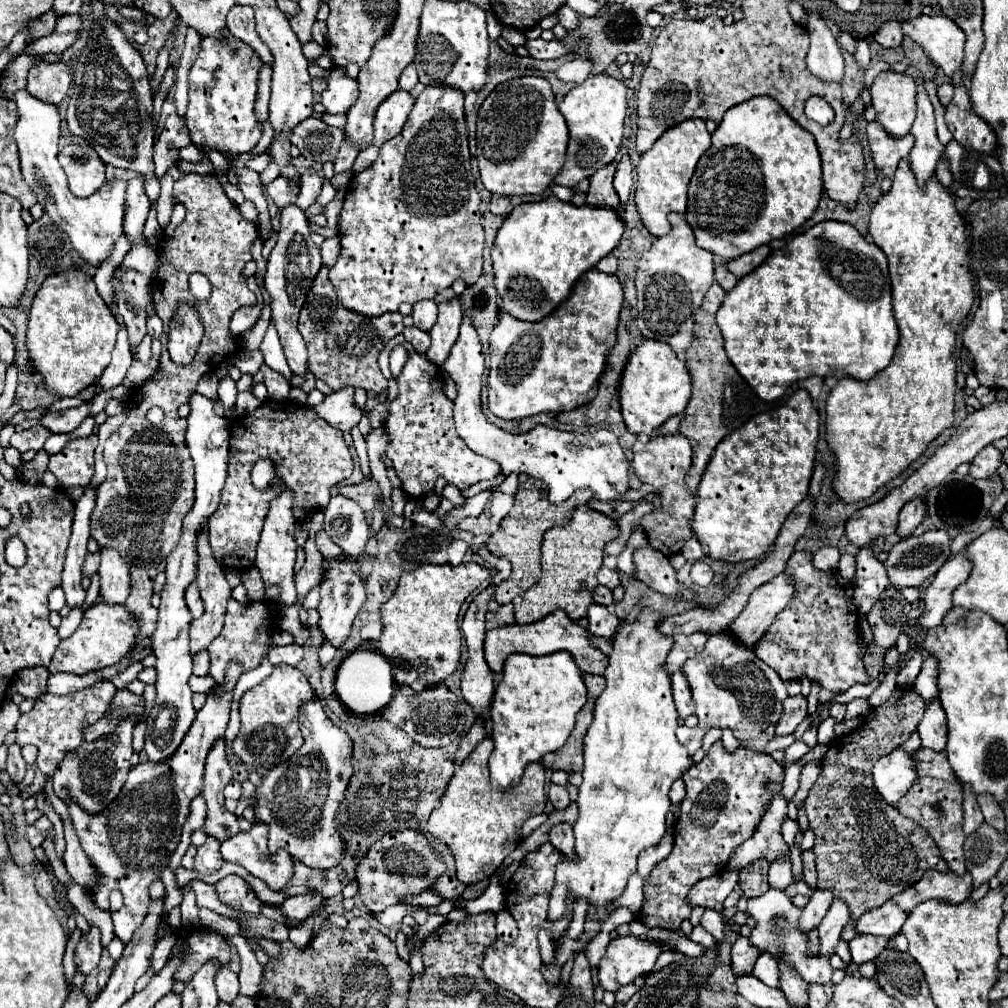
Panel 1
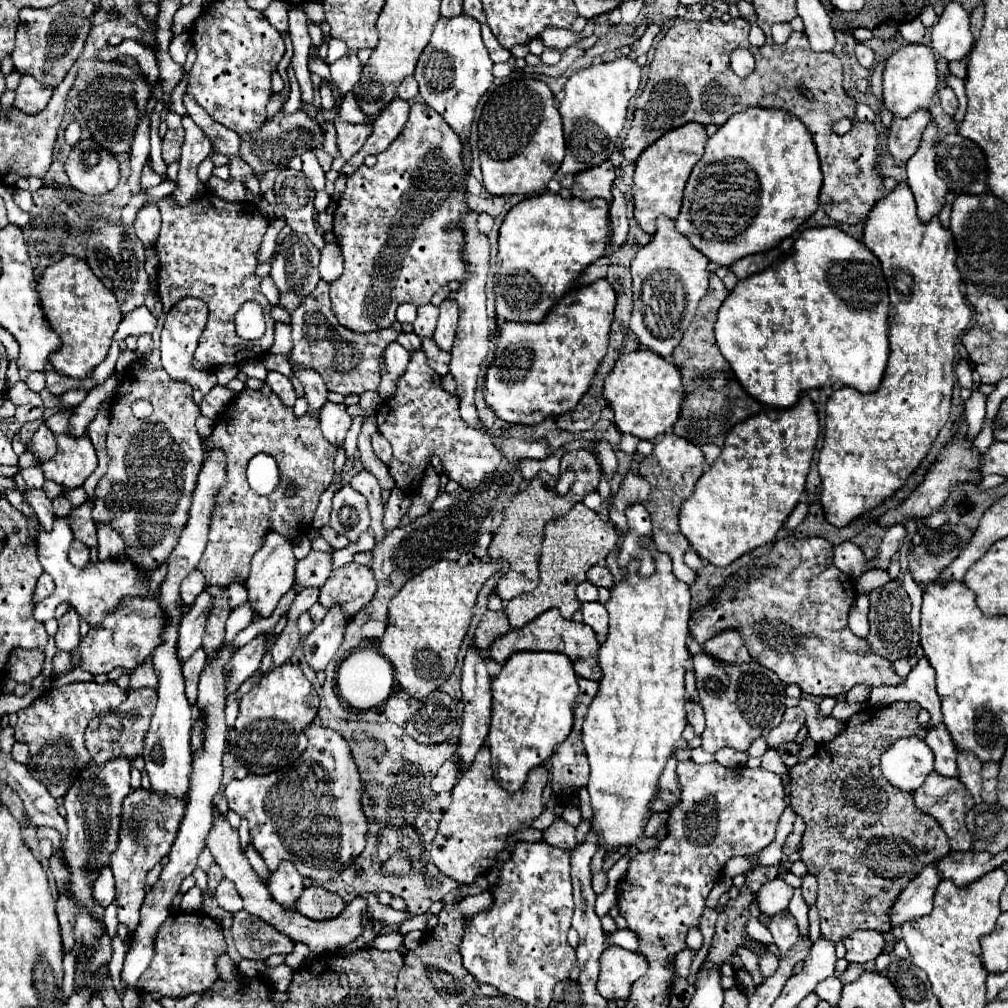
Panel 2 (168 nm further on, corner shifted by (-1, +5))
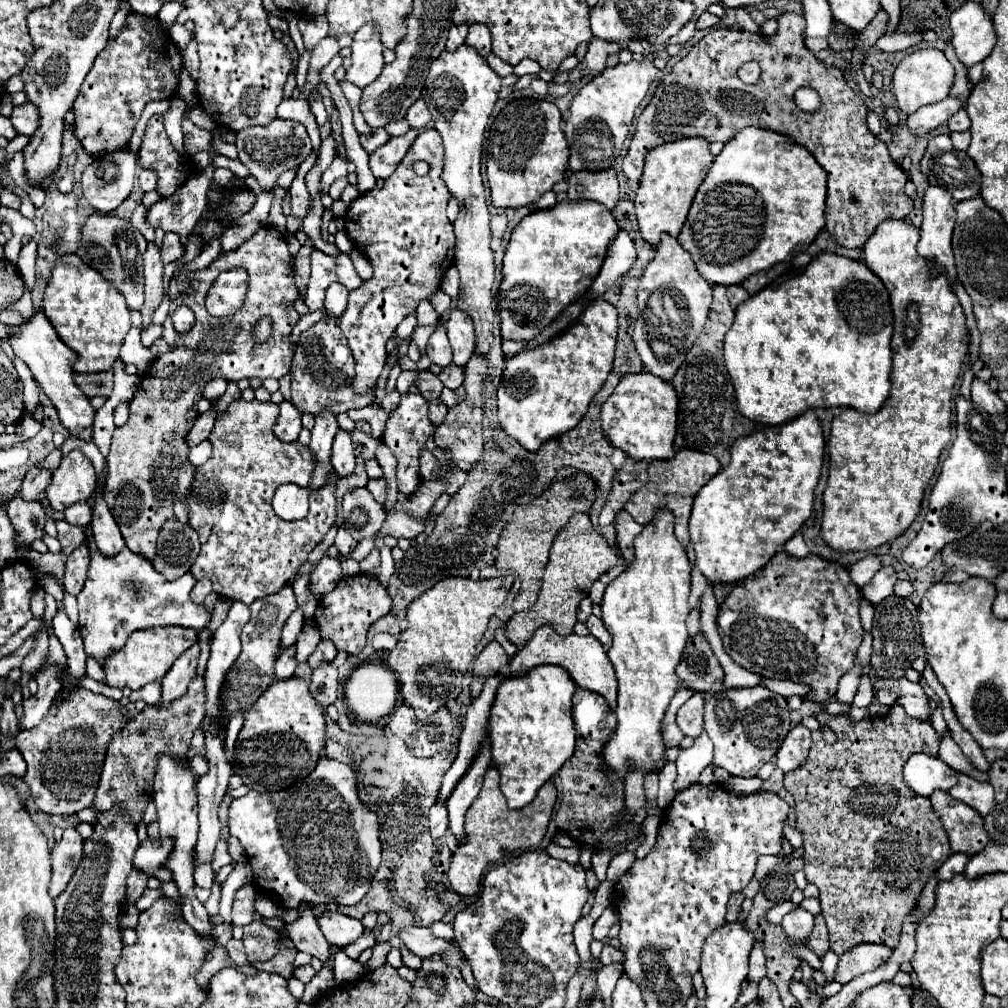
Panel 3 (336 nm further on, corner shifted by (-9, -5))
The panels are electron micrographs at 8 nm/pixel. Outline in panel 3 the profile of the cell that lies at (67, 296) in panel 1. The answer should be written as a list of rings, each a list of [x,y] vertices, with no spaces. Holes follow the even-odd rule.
[[[66,253],[54,263],[44,289],[42,311],[58,337],[78,353],[80,359],[74,363],[78,373],[112,369],[130,329],[130,311],[122,299],[122,293],[110,287],[110,283],[106,283],[106,279],[102,279],[102,275],[98,275],[90,265],[82,263],[78,255]]]

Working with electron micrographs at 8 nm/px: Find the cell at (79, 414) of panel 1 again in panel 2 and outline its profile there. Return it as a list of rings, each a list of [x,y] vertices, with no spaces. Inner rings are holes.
[[[42,423],[26,447],[28,447],[28,451],[36,453],[40,457],[40,463],[42,463],[56,453],[56,435],[50,431],[50,427],[46,423]]]

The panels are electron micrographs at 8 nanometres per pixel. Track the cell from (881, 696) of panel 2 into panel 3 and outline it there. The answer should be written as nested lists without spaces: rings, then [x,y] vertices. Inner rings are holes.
[[[946,735],[946,737],[942,739],[942,745],[940,745],[940,753],[938,753],[938,757],[940,757],[944,763],[948,763],[952,769],[956,769],[958,773],[970,775],[972,779],[978,779],[978,781],[988,781],[988,779],[990,779],[988,773],[978,771],[978,769],[966,759],[966,755],[962,755],[960,747],[954,743],[954,739],[952,739],[950,735]]]

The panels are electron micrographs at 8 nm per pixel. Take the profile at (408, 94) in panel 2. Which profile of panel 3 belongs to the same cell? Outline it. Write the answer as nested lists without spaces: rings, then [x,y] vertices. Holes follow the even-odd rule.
[[[418,99],[410,109],[408,109],[408,115],[406,115],[408,123],[412,129],[424,129],[430,125],[430,111],[426,107],[426,103],[422,99]]]

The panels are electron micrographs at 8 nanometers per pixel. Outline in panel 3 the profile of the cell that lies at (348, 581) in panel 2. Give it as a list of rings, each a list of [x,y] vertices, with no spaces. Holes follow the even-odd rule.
[[[356,575],[356,577],[344,577],[336,583],[334,591],[330,595],[324,595],[320,599],[320,605],[314,615],[314,623],[320,631],[322,639],[328,639],[334,643],[336,651],[344,651],[348,655],[358,655],[366,645],[366,633],[374,621],[390,613],[392,599],[388,591],[368,575]]]

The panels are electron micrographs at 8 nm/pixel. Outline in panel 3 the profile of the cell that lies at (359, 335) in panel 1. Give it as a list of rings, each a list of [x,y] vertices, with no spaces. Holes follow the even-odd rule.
[[[322,317],[316,325],[300,335],[296,355],[292,361],[292,403],[298,407],[298,413],[318,415],[318,411],[334,411],[344,413],[350,409],[360,409],[372,403],[376,389],[370,389],[366,395],[356,395],[352,391],[352,377],[354,377],[354,359],[352,351],[342,335],[338,323],[332,317]]]

